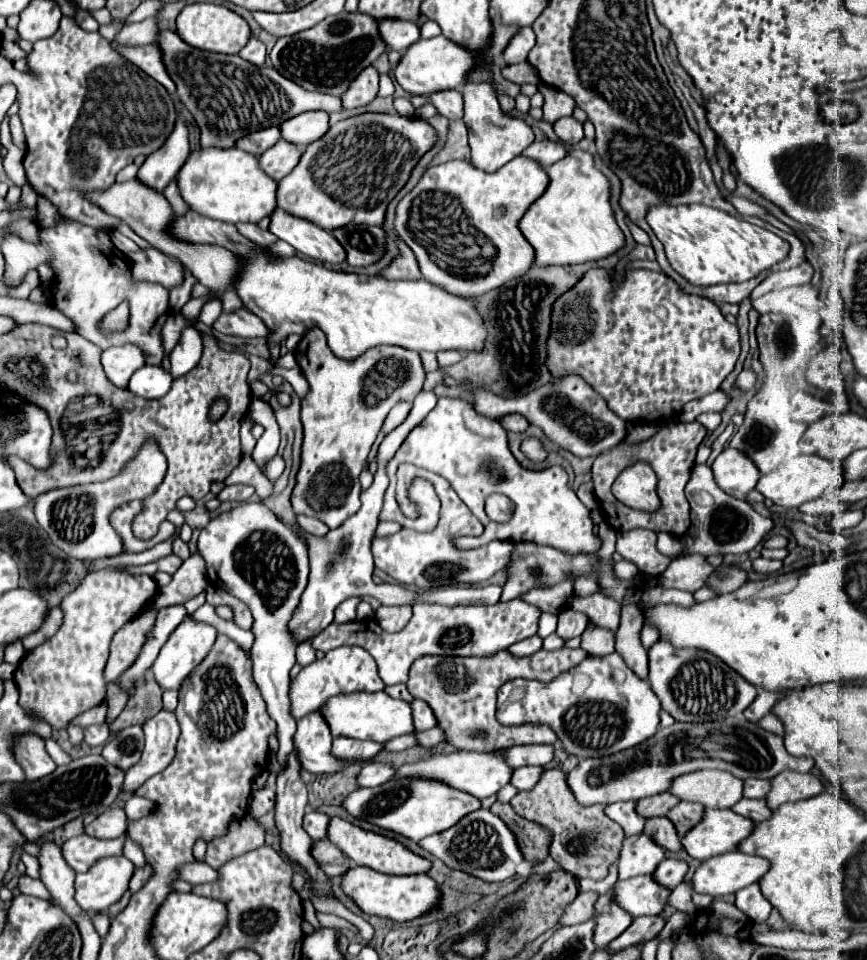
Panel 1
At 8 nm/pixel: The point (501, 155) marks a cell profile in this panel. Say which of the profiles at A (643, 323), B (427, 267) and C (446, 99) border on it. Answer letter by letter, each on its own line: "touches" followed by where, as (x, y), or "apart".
A: apart
B: touches (493, 171)
C: touches (463, 103)

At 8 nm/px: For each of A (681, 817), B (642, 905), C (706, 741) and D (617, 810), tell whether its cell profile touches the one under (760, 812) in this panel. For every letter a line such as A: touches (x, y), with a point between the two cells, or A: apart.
A: apart
B: apart
C: apart
D: apart

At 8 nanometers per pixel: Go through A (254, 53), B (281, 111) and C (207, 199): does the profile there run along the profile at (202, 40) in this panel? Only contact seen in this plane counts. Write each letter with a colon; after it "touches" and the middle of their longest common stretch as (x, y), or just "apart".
A: touches (245, 44)
B: touches (202, 49)
C: apart

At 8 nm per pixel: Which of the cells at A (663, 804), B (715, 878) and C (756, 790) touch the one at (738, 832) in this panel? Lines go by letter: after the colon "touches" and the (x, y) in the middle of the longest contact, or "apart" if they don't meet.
A: apart
B: touches (719, 853)
C: apart

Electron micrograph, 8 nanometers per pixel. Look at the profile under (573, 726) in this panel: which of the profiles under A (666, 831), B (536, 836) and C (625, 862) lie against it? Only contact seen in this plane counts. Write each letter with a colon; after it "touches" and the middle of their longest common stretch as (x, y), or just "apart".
A: apart
B: apart
C: apart

